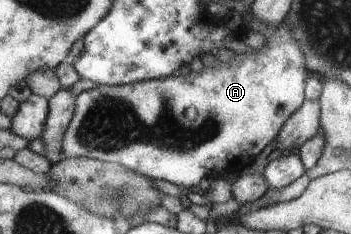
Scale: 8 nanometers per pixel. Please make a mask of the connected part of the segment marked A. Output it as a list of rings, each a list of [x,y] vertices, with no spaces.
[[[281,25],[277,27],[277,32],[265,42],[265,46],[261,48],[261,50],[253,50],[251,54],[237,54],[231,62],[229,62],[229,66],[225,66],[223,62],[219,62],[217,64],[217,68],[203,68],[199,74],[195,74],[195,72],[191,72],[191,74],[187,74],[187,76],[175,76],[177,74],[177,71],[175,73],[172,73],[170,76],[162,77],[159,79],[150,79],[147,81],[139,81],[138,83],[130,83],[127,85],[98,85],[95,86],[95,88],[91,88],[91,90],[87,90],[85,92],[81,92],[79,96],[75,97],[75,103],[74,103],[74,115],[73,119],[70,121],[70,127],[68,128],[66,132],[66,137],[64,137],[64,144],[62,147],[64,148],[64,153],[66,152],[67,157],[80,157],[80,158],[87,158],[87,159],[96,159],[99,161],[104,161],[107,163],[116,163],[120,166],[123,166],[124,168],[127,168],[128,170],[131,170],[132,172],[135,172],[136,174],[145,176],[146,178],[154,178],[154,179],[160,179],[165,180],[167,182],[173,183],[181,189],[190,189],[195,188],[198,186],[202,181],[206,178],[209,179],[219,179],[220,177],[227,176],[230,173],[242,173],[244,168],[250,167],[251,164],[255,162],[255,160],[258,158],[262,150],[270,144],[270,142],[273,142],[277,139],[277,136],[279,135],[279,132],[283,129],[283,126],[285,125],[285,122],[301,107],[301,104],[305,102],[306,96],[305,96],[305,89],[306,89],[306,81],[308,78],[309,71],[306,68],[306,56],[304,55],[304,50],[302,48],[302,44],[298,40],[298,38],[294,35],[294,30],[289,25]]]

